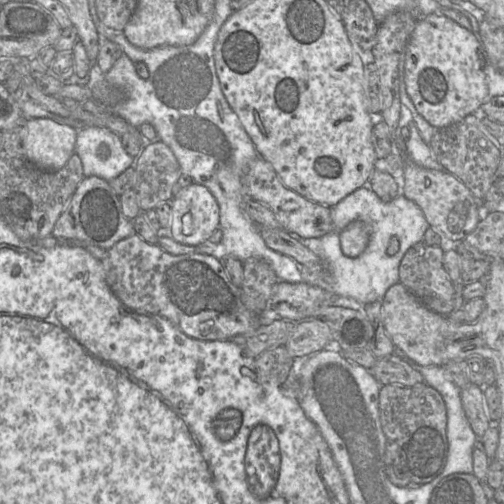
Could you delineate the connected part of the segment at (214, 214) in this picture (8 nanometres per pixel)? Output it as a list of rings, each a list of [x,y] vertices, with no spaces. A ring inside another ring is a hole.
[[[192,182],[171,199],[170,237],[197,246],[219,228],[219,206],[207,187]]]

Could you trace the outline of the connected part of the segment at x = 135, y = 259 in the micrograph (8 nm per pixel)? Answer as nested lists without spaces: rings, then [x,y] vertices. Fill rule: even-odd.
[[[132,234],[114,244],[110,249],[107,250],[106,257],[101,260],[104,277],[106,283],[113,294],[126,306],[134,309],[140,313],[149,313],[152,315],[156,315],[168,320],[171,324],[181,330],[184,334],[189,337],[204,340],[204,341],[222,341],[222,340],[230,340],[231,338],[237,335],[249,335],[255,330],[257,330],[261,326],[260,322],[260,313],[256,313],[250,309],[248,309],[242,300],[242,290],[241,287],[235,286],[231,280],[229,279],[223,261],[218,260],[217,258],[203,253],[189,253],[189,254],[180,254],[173,255],[165,250],[163,250],[157,244],[150,244],[143,240],[139,235]]]

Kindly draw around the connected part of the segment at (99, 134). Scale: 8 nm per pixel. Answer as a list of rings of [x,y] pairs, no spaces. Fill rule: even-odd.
[[[83,127],[78,131],[75,153],[82,154],[85,161],[85,171],[92,170],[95,164],[94,176],[109,181],[120,175],[135,163],[123,148],[121,137],[107,128]]]

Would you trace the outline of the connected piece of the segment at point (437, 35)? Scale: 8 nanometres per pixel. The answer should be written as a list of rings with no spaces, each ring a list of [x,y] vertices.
[[[441,13],[428,14],[417,20],[407,44],[404,67],[407,93],[417,112],[431,125],[437,128],[453,124],[469,114],[479,112],[481,105],[489,99],[486,74],[488,64],[491,63],[481,39],[472,30]]]

